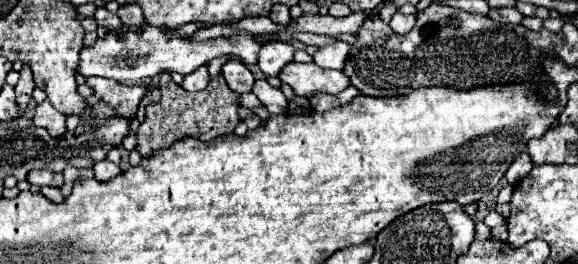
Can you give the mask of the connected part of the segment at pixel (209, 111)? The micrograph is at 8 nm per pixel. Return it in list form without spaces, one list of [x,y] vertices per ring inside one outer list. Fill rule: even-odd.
[[[167,71],[161,73],[159,81],[161,89],[161,103],[147,107],[145,121],[139,125],[137,131],[137,151],[143,157],[151,157],[155,151],[163,151],[171,147],[171,143],[183,139],[183,137],[193,137],[201,141],[213,141],[217,137],[233,133],[233,129],[239,125],[239,97],[229,85],[225,83],[223,77],[209,81],[209,85],[203,91],[189,93],[181,85],[177,85]]]

